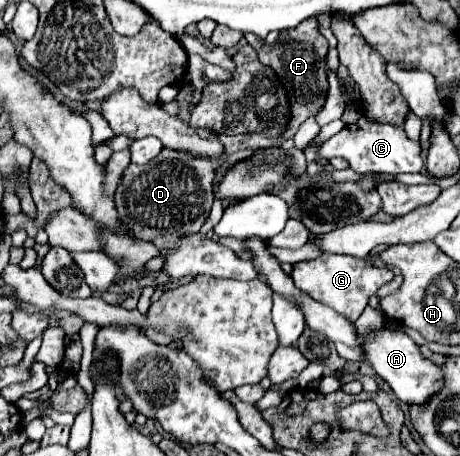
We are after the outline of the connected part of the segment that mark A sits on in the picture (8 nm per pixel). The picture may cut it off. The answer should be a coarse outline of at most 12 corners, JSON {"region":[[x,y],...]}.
{"region":[[358,334],[364,360],[398,400],[424,404],[438,366],[408,334]]}

